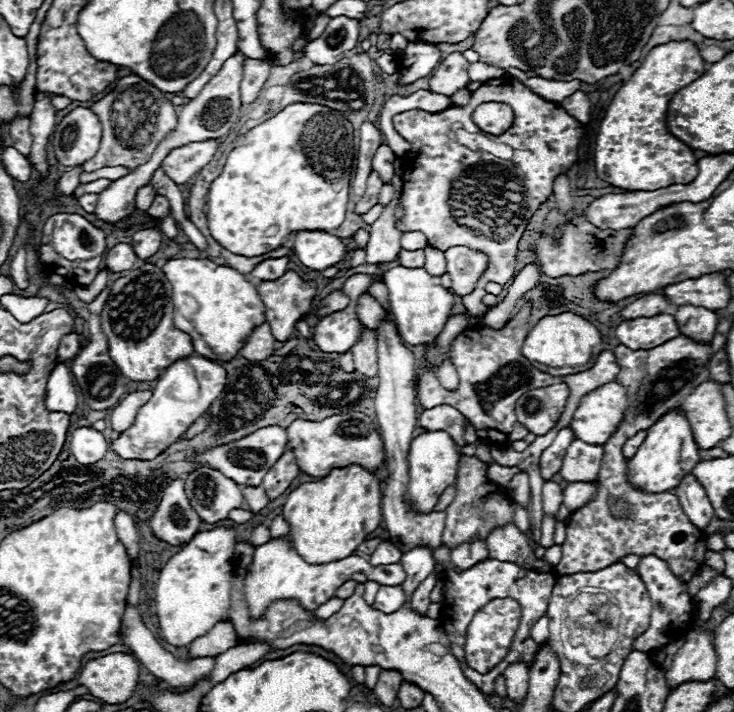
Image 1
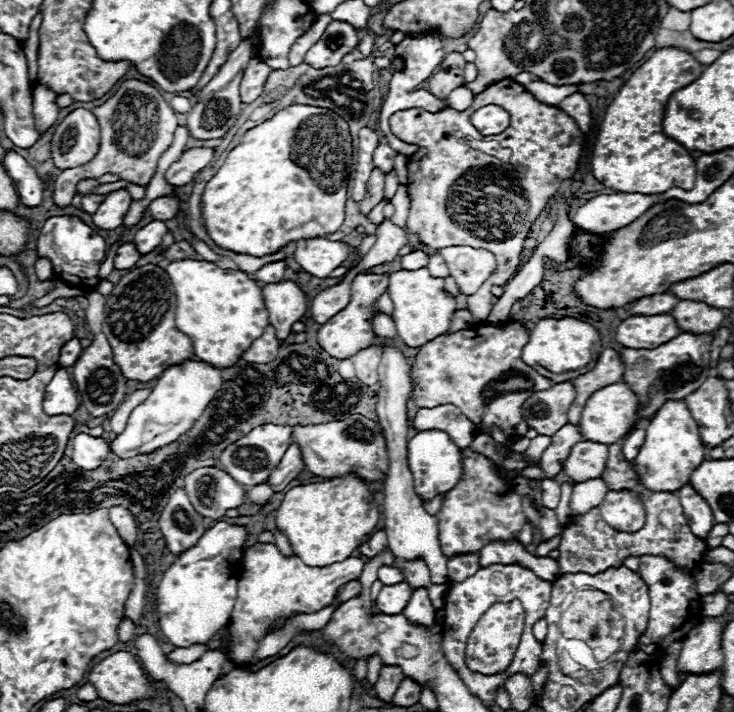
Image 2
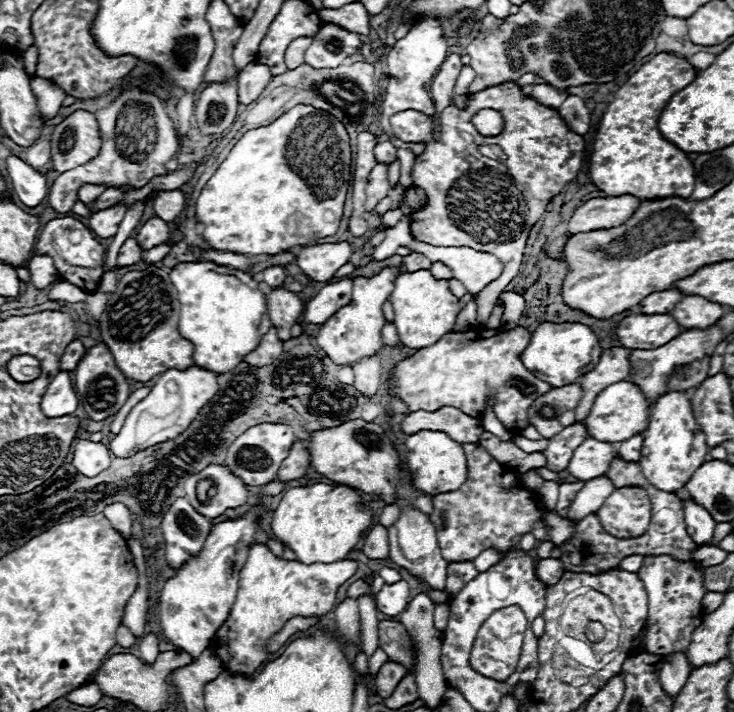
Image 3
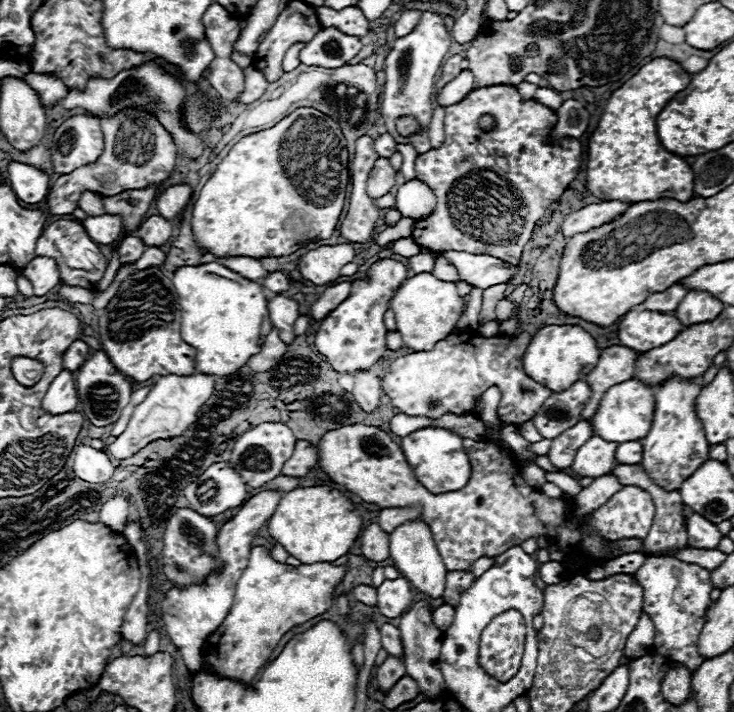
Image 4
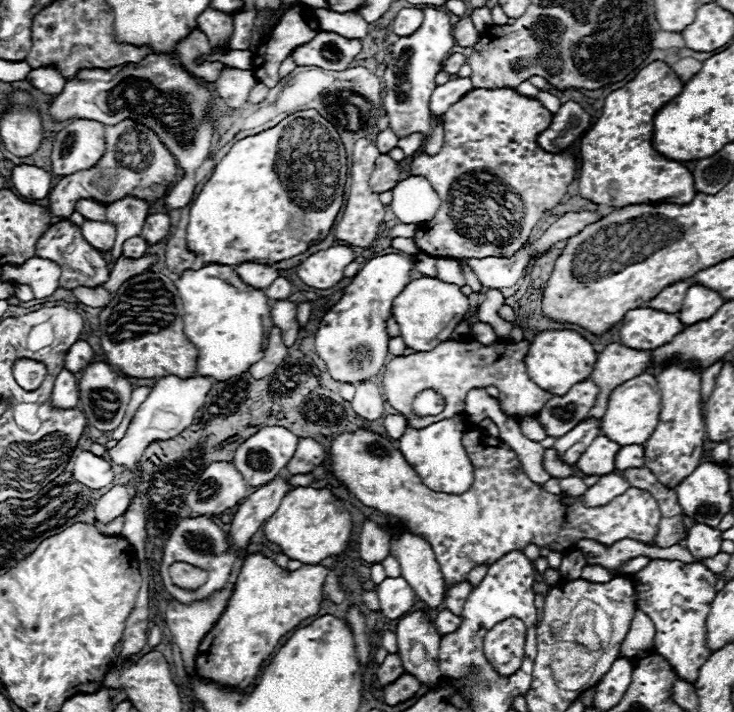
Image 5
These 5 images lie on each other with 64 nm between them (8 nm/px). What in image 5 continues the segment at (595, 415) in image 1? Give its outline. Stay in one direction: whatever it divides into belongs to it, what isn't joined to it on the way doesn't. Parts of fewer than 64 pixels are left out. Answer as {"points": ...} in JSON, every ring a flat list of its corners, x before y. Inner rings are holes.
{"points":[[640,374,626,384,620,384,614,388,614,392,608,398,606,414,598,420,602,436,614,440,616,444,644,444,654,428,658,426,660,416,660,392,658,392,658,380,652,374]]}

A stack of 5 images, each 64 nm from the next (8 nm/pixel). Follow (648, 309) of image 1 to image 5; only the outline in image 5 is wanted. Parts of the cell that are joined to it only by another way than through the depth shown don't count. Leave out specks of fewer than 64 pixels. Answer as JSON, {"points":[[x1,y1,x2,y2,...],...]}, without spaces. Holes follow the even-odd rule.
{"points":[[676,282,672,286,666,286,658,296,654,296,652,300,648,300,642,306,662,310,662,312,668,312,668,314,678,314,680,308,682,308,682,300,684,300,688,288,690,288,688,282]]}

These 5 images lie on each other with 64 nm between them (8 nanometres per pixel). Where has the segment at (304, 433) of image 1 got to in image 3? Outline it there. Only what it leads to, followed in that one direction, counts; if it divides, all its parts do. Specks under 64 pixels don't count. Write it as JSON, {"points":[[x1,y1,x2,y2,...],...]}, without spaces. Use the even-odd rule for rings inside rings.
{"points":[[362,418,348,420,334,428,316,430,304,442,310,454,310,466,318,474,338,484,358,488,366,494,378,494,386,504,394,500,394,486,398,478,398,452,382,426,366,422]]}

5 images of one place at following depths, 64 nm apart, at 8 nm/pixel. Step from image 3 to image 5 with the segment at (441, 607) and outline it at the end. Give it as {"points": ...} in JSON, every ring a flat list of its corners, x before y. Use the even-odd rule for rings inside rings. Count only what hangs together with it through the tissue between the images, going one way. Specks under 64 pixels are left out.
{"points":[[438,610,438,614,434,616,434,624,436,624,436,628,440,630,440,632,452,632,452,630,456,630,458,626,460,626,460,618,458,616,454,616,450,610]]}

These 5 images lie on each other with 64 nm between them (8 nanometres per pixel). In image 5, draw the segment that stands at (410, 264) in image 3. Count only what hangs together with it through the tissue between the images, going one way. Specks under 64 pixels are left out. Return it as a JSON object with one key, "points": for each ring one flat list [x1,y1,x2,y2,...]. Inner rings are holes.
{"points":[[420,252,412,260,414,260,414,270,416,272,420,272,424,276,436,276,436,258,434,256]]}

